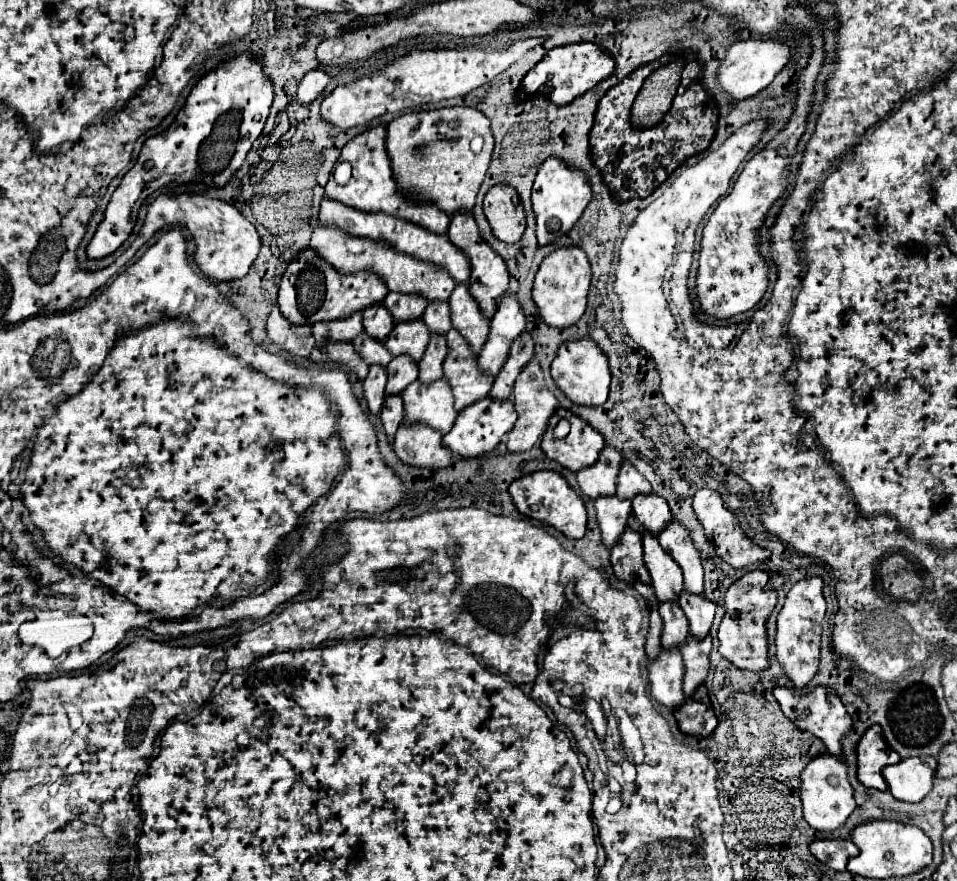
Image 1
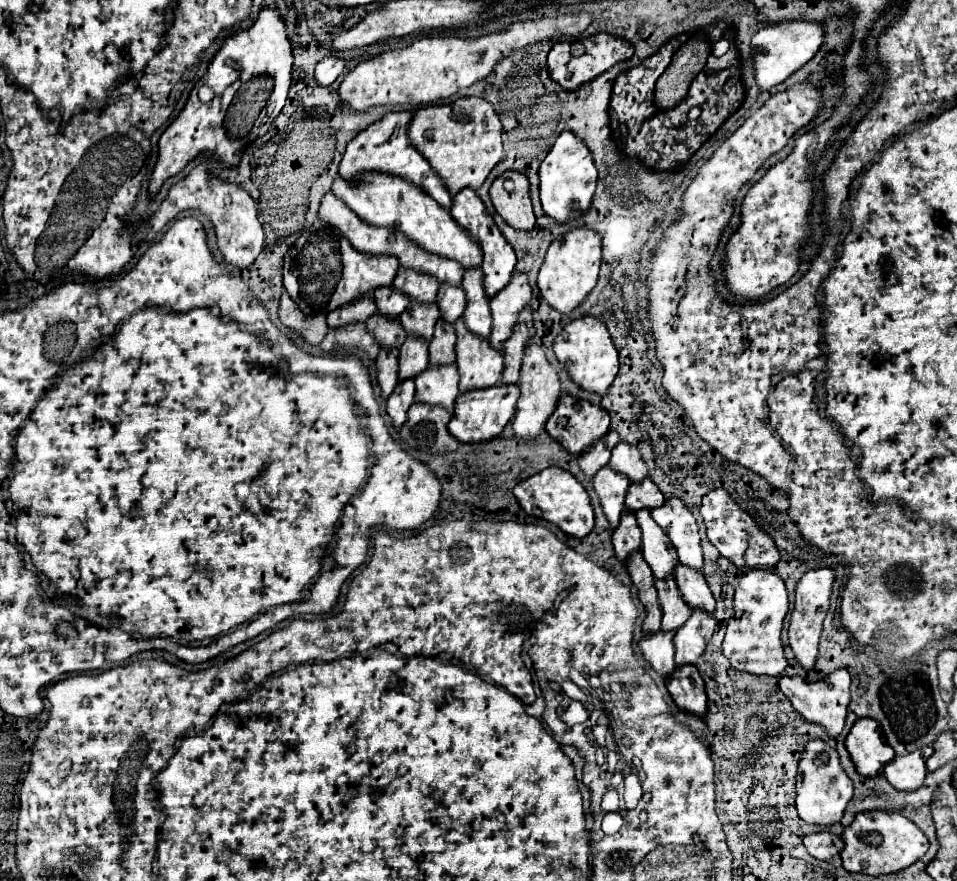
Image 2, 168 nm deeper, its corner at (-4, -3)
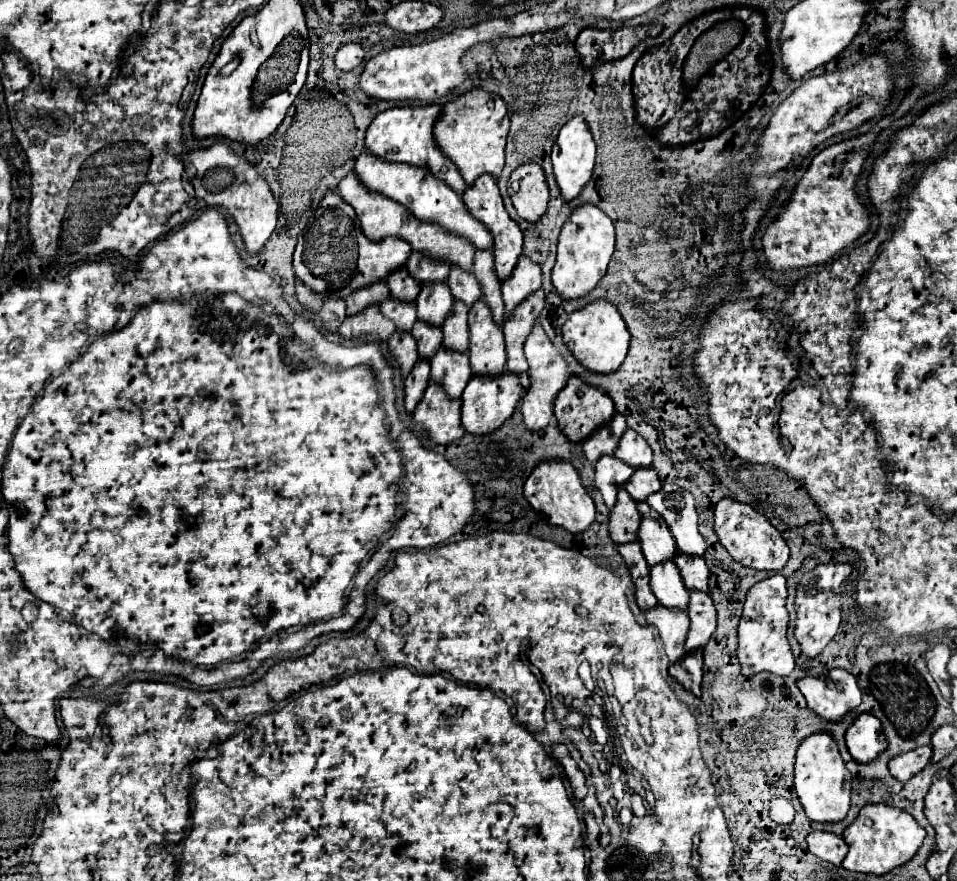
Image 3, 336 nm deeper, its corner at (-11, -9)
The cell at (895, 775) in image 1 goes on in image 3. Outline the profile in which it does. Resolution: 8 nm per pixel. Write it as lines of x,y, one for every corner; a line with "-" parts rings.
917,747
915,751
895,755
889,761
891,775
899,781
909,781
913,775
917,775
931,761
931,755
933,755
931,747

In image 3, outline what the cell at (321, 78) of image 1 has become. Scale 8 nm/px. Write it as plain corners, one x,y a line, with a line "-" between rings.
353,41
353,43
343,45
343,47
337,51
337,55
335,55
335,65
337,65
337,69
341,69
341,71
351,71
351,69
355,69
355,67
361,65
363,57
365,57
363,47

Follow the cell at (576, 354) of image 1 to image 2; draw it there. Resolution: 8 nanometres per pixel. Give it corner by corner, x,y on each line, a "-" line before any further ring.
582,317
568,323
554,341
554,353
570,379
590,393
604,395
618,373
618,351
606,331
606,325
596,317

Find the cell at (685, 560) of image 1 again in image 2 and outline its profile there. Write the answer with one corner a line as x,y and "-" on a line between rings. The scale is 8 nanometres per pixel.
668,497
662,507
652,509
652,517
664,529
664,533
668,533
668,539
678,551
680,563
700,571
702,569
700,535
696,519
688,511
688,507
680,499

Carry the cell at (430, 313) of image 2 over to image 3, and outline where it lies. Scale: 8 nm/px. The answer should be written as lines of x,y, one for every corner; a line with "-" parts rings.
427,283
427,287
421,287
421,293
417,295
417,317
421,321
441,325
451,311
453,295
447,287
447,283

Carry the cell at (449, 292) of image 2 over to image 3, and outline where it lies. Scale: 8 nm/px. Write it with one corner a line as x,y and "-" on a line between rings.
453,267
447,283
451,287
453,297
467,305
473,305
483,295
479,281
475,279
475,275
471,275
471,271
459,271
459,267

